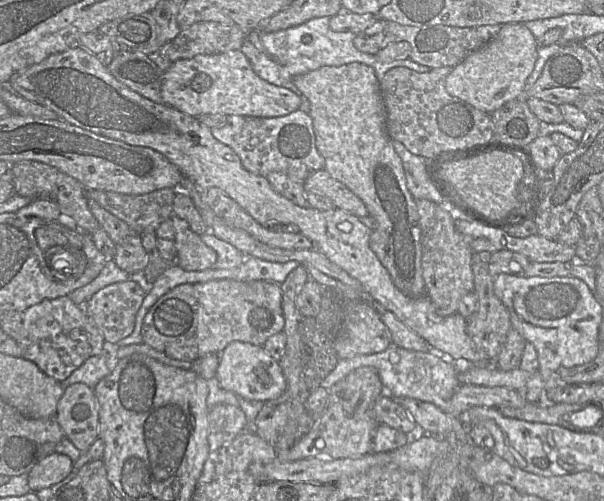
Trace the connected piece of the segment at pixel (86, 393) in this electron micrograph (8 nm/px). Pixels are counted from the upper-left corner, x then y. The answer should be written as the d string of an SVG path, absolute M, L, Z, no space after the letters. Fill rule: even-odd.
M75 383L64 389L54 414L69 439L81 452L87 452L98 438L99 408L94 390Z

